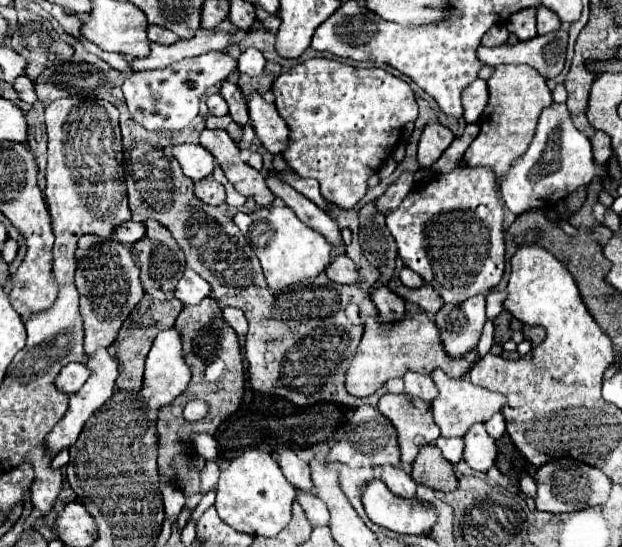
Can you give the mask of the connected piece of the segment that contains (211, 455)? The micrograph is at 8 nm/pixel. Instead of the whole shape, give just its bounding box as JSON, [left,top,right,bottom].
[191,433,217,459]

